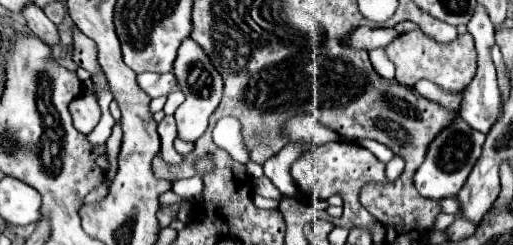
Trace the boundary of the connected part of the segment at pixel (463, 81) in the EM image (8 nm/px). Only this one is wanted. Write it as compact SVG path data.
M413 30L399 34L393 42L389 42L385 46L385 54L397 68L397 82L413 86L417 80L425 78L451 94L463 92L473 80L477 70L477 54L475 54L473 38L469 34L461 34L453 42L439 44L433 38L425 36L421 30Z

